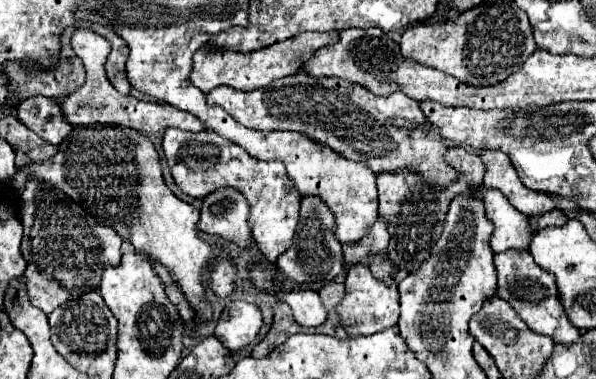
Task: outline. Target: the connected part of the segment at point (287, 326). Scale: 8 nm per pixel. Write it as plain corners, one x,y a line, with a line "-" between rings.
275,300
273,302
273,326
271,330
267,332
267,336
253,348
251,356
253,358
263,358
267,356
275,346
279,346
281,342
285,342
291,334
301,334
301,332
307,332
305,328
301,328
293,316
291,316
291,308
281,302
281,300

